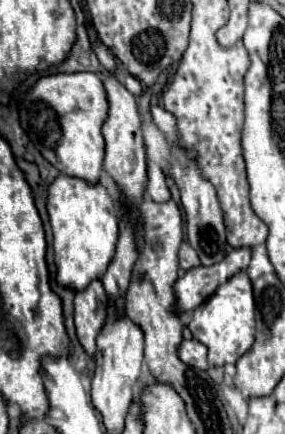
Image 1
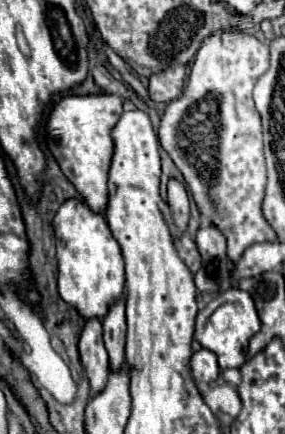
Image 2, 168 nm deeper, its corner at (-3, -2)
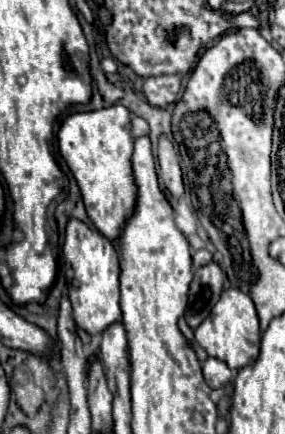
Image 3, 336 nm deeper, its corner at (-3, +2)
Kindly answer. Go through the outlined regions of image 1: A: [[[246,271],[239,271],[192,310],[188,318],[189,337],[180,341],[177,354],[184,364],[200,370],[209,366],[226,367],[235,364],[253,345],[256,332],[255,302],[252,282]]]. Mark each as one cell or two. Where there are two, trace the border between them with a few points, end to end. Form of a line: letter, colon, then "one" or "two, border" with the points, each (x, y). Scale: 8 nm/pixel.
A: two, border (189, 336), (191, 335), (206, 348), (206, 360), (209, 365)

